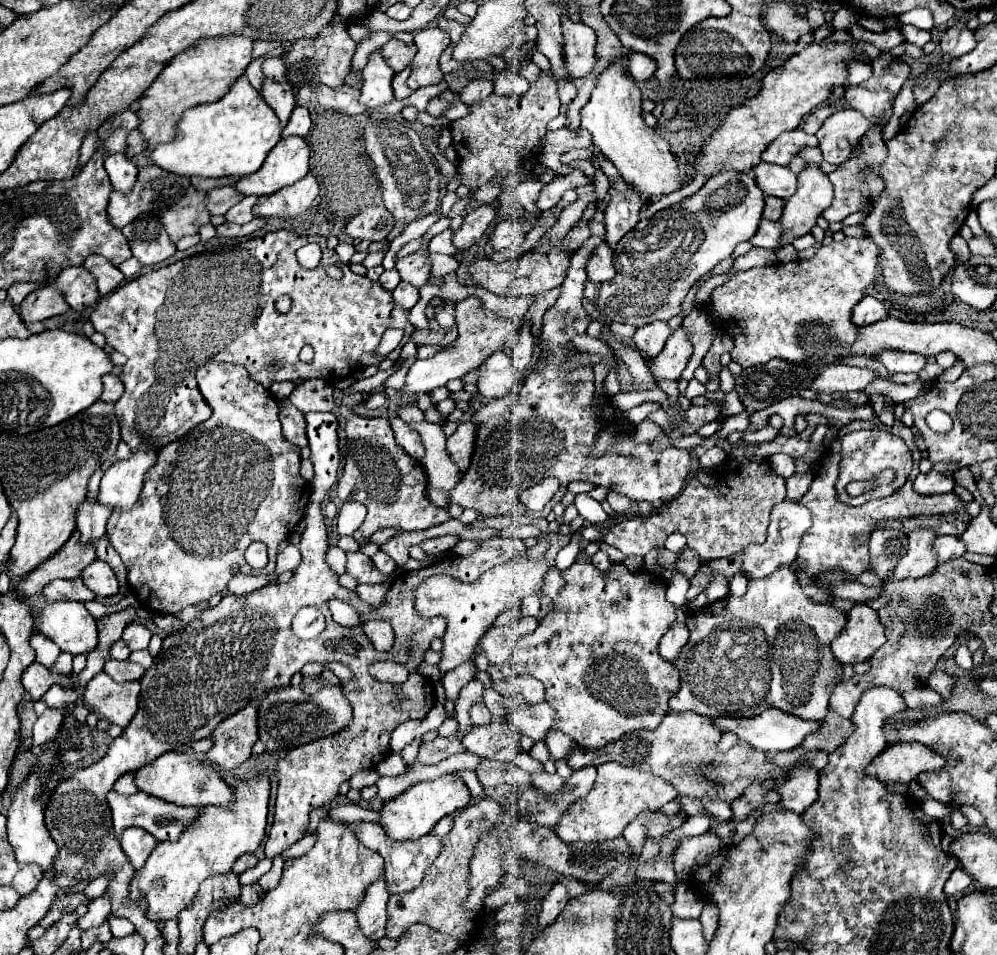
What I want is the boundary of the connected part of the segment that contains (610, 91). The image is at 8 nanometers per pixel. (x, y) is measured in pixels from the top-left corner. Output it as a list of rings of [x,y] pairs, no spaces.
[[[621,61],[609,65],[597,77],[597,87],[589,103],[581,109],[581,129],[593,135],[593,143],[619,169],[623,181],[631,189],[649,197],[661,197],[685,185],[685,177],[681,175],[669,143],[653,127],[645,125],[641,117],[641,89],[627,75]]]

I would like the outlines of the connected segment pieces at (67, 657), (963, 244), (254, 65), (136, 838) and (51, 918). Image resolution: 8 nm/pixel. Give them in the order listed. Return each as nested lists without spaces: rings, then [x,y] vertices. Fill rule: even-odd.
[[[61,652],[54,666],[50,669],[53,674],[68,675],[72,672],[73,656],[66,652]]]
[[[955,235],[955,237],[951,239],[949,249],[957,255],[957,259],[959,259],[959,261],[965,261],[965,259],[967,259],[967,255],[971,255],[971,253],[969,253],[969,247],[967,247],[967,241],[965,241],[961,235]]]
[[[261,57],[259,59],[254,59],[247,67],[245,71],[245,75],[249,80],[250,84],[257,90],[261,91],[262,84],[264,81],[264,74],[262,72],[262,63],[266,59],[265,57]]]
[[[131,827],[131,829],[123,831],[119,843],[121,843],[121,849],[125,851],[125,855],[129,857],[131,867],[141,869],[145,865],[145,859],[149,857],[149,853],[155,849],[157,839],[151,833],[147,833],[145,829]]]
[[[73,893],[73,895],[63,895],[63,897],[59,897],[59,899],[55,899],[55,903],[51,905],[51,909],[49,909],[49,913],[39,921],[39,925],[41,927],[51,927],[53,923],[57,923],[63,915],[69,915],[69,913],[73,913],[75,911],[75,907],[79,905],[79,903],[85,903],[87,901],[87,897],[83,895],[83,893]]]

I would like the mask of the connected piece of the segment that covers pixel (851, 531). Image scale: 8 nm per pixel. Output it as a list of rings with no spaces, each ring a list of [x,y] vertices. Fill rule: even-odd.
[[[895,421],[893,427],[887,427],[891,435],[897,435],[901,437],[911,455],[913,455],[913,469],[911,469],[911,477],[907,479],[907,483],[897,489],[891,497],[883,497],[883,499],[875,499],[875,501],[867,501],[859,507],[849,507],[849,505],[843,505],[835,499],[835,481],[837,481],[837,475],[839,475],[839,459],[841,459],[841,453],[839,453],[839,441],[841,439],[835,439],[831,443],[831,447],[827,449],[827,453],[823,455],[821,459],[821,471],[815,475],[813,483],[809,485],[809,491],[801,497],[801,503],[805,507],[811,509],[813,513],[813,525],[811,525],[811,531],[807,531],[807,535],[803,535],[801,539],[801,547],[799,547],[799,553],[797,553],[797,561],[799,565],[805,569],[805,573],[809,577],[815,577],[819,571],[825,571],[825,569],[843,569],[847,573],[853,573],[853,575],[859,575],[867,569],[867,539],[869,539],[869,533],[883,521],[887,519],[909,519],[909,517],[915,517],[915,515],[937,515],[937,513],[957,513],[959,509],[965,509],[969,517],[977,517],[981,507],[977,501],[971,501],[971,503],[963,503],[957,499],[957,495],[953,493],[945,493],[945,495],[935,495],[935,497],[923,497],[923,495],[917,495],[913,491],[913,479],[920,473],[919,464],[921,461],[921,453],[917,451],[915,443],[913,443],[913,433],[909,427],[905,427],[901,421]],[[853,535],[863,535],[865,541],[861,547],[853,547]]]

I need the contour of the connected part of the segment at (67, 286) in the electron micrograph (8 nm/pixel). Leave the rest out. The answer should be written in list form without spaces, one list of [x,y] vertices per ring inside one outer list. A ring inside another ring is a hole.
[[[85,267],[63,269],[57,275],[57,279],[51,283],[51,287],[61,291],[69,307],[75,311],[83,311],[99,301],[95,279],[91,277],[91,273]]]

